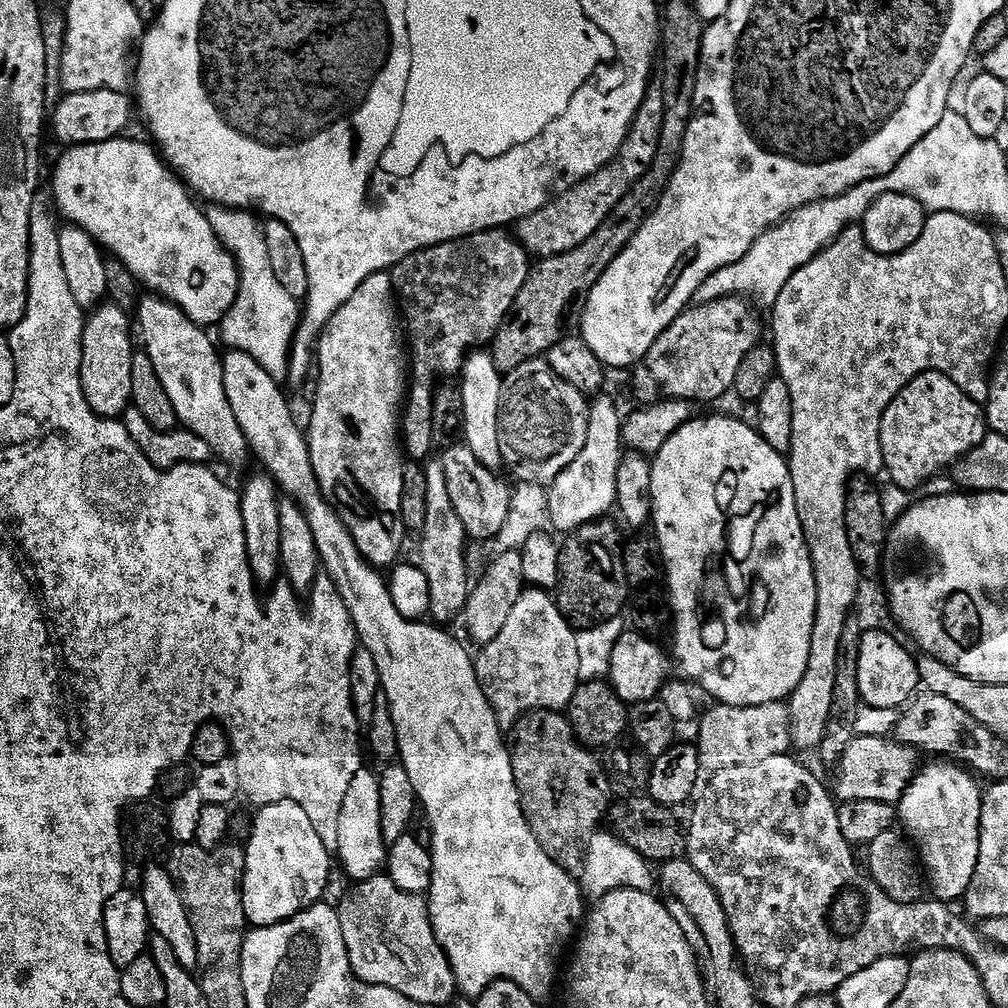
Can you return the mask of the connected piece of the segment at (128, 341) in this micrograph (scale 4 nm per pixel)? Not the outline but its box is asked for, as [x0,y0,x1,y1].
[80,302,134,418]

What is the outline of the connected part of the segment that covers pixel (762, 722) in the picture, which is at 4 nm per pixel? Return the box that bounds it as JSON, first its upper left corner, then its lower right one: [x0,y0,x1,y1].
[694,703,792,773]

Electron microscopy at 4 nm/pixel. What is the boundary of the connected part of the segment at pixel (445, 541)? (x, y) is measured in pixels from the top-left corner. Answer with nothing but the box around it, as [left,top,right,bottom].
[418,458,470,626]

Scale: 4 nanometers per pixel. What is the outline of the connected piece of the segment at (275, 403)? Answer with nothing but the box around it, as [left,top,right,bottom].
[222,350,586,1002]

